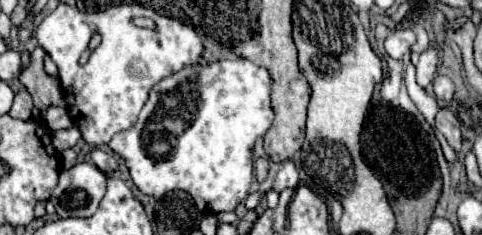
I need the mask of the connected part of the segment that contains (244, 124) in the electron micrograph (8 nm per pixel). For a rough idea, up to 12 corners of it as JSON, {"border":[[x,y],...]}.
{"border":[[249,59],[185,65],[109,147],[151,197],[233,211],[273,123]]}

